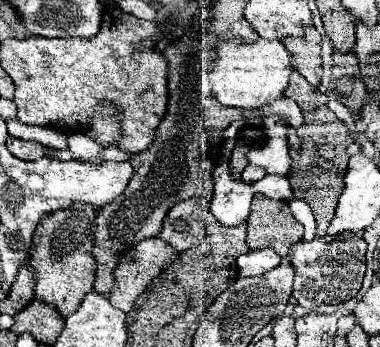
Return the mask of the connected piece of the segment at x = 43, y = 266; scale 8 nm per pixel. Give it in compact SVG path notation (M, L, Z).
M79 206L49 214L35 230L33 244L27 256L29 268L35 270L33 300L41 300L53 306L61 318L71 316L95 282L95 258L91 254L95 234L95 208Z

